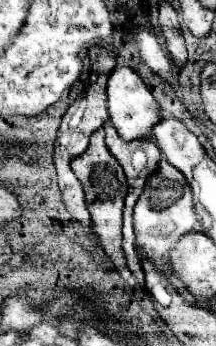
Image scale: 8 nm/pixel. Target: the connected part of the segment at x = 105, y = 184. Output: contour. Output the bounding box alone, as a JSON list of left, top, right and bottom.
[71,129,137,287]

